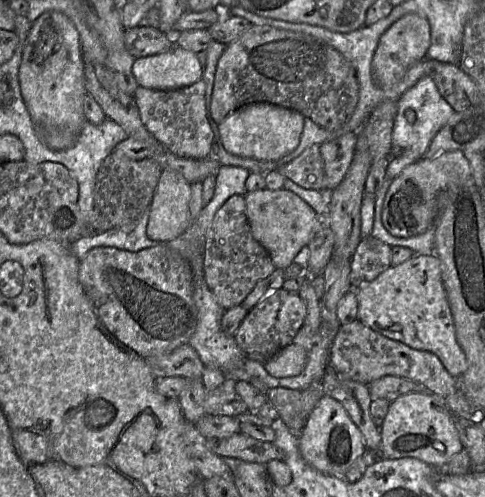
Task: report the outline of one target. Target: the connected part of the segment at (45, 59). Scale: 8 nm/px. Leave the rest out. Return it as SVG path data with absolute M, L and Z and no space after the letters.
M59 11L41 14L25 40L19 82L22 98L39 139L51 150L63 151L75 145L87 121L83 98L87 93L80 37L72 20Z

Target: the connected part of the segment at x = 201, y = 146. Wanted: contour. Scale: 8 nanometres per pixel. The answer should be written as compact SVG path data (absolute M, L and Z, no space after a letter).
M197 82L174 90L154 90L139 86L134 100L147 130L160 145L179 158L202 160L210 157L214 135L206 117L205 82Z

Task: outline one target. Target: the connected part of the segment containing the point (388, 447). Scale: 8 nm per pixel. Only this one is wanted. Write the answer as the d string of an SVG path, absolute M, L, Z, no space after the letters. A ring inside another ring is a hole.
M429 392L408 393L392 401L380 433L381 459L416 458L439 468L464 448L444 397Z

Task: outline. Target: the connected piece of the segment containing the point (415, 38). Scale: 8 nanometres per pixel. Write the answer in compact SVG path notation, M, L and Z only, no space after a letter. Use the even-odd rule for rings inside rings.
M408 13L396 22L380 37L371 63L371 75L378 87L390 87L400 81L413 64L426 58L430 45L430 25L426 18Z

